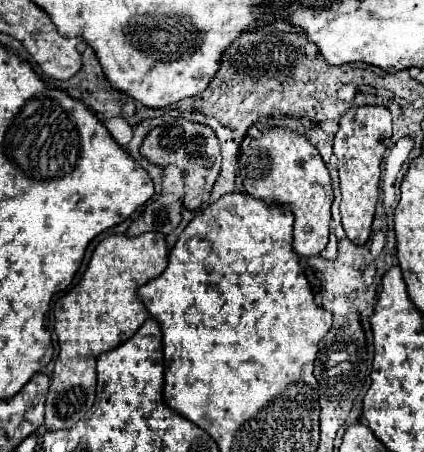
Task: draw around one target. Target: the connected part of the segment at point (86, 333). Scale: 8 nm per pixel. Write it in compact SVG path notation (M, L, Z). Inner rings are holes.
M158 231L144 233L138 237L110 235L96 245L88 269L80 279L80 283L54 305L54 317L56 317L54 331L58 335L60 355L56 359L56 371L52 375L52 383L46 399L46 423L44 423L46 429L50 431L72 429L92 407L96 395L96 357L128 341L140 329L140 325L150 317L148 309L138 297L138 289L144 283L152 281L154 277L162 275L166 265L168 265L168 245L166 245L166 237Z

